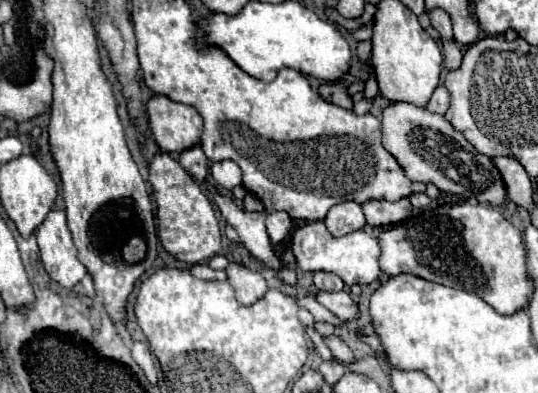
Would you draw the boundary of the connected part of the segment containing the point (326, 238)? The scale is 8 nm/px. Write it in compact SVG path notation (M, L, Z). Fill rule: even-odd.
M308 222L306 226L296 230L296 234L292 238L292 252L296 256L300 270L334 272L348 286L352 286L352 284L372 284L382 274L380 264L378 264L380 244L374 236L366 234L364 230L356 230L356 232L346 234L346 236L334 238L332 234L328 234L324 222Z

